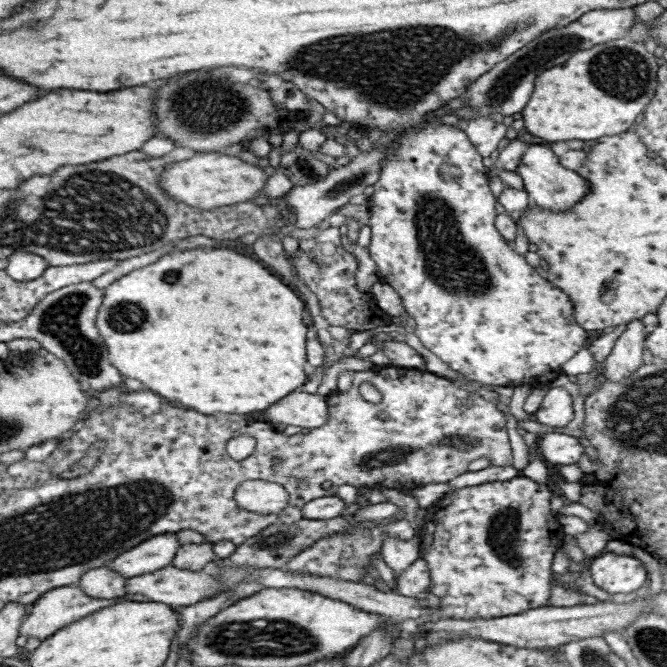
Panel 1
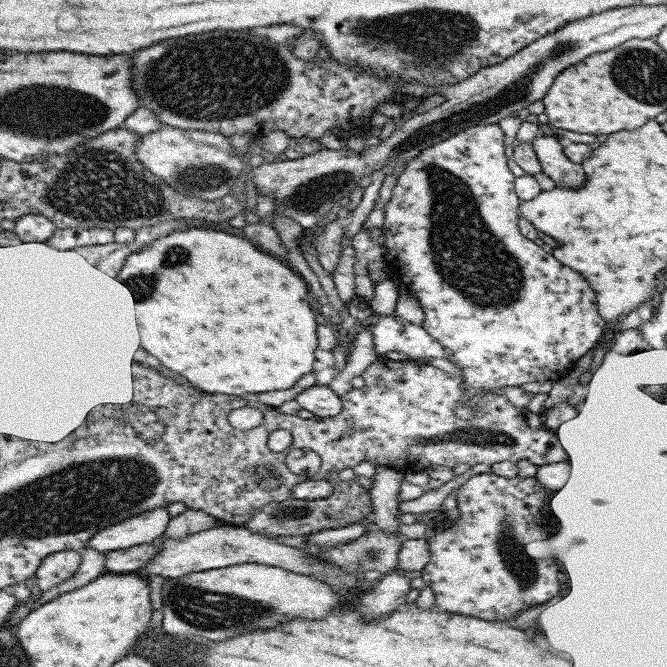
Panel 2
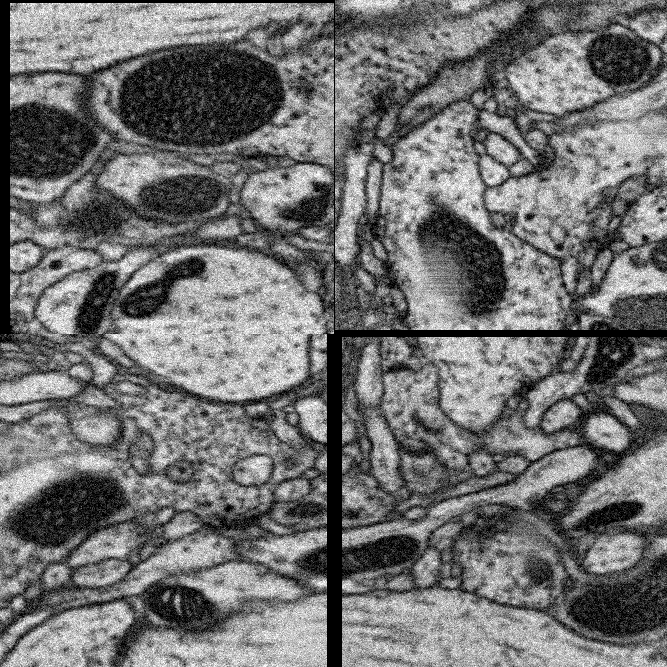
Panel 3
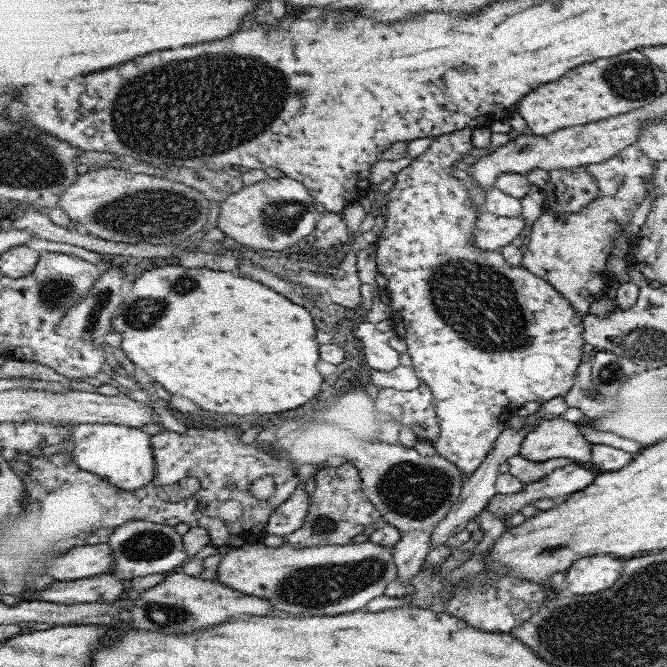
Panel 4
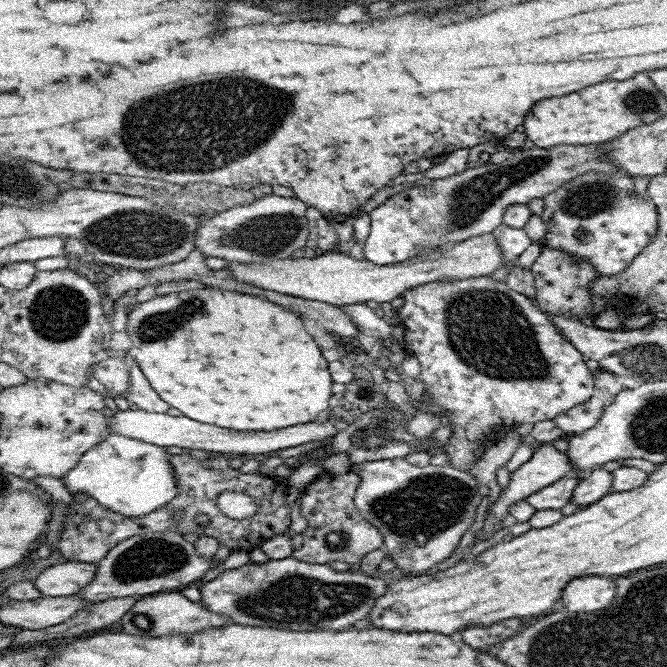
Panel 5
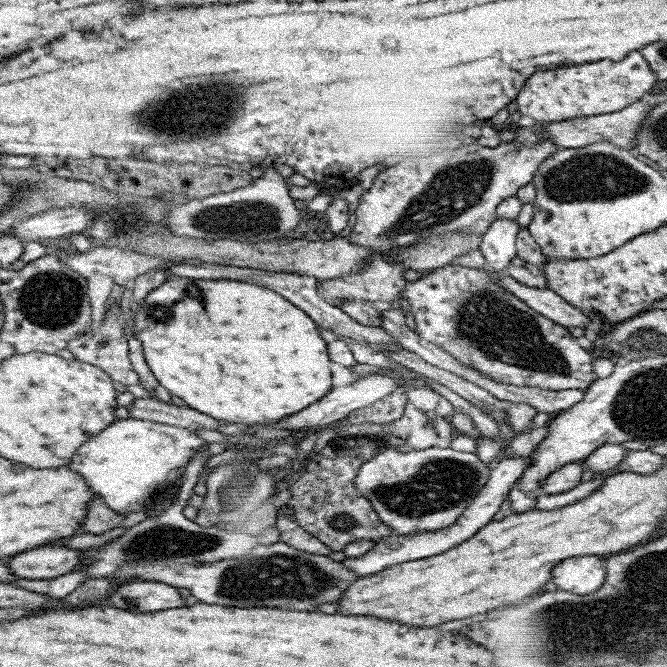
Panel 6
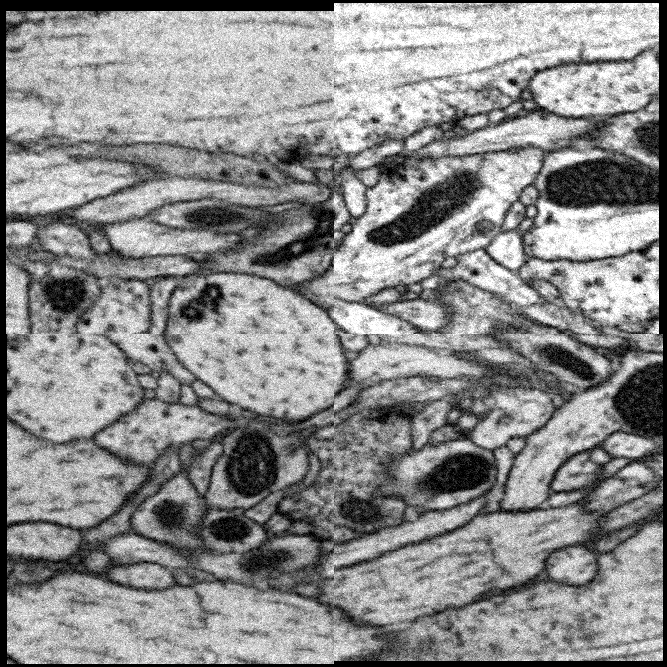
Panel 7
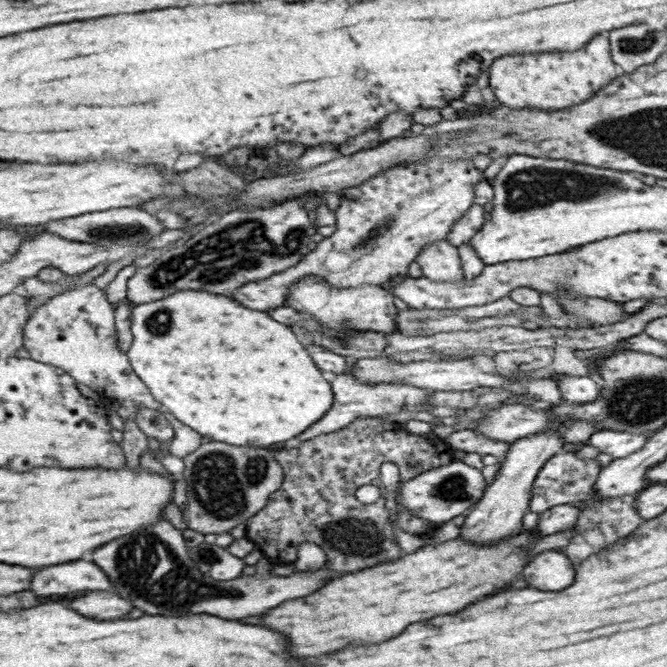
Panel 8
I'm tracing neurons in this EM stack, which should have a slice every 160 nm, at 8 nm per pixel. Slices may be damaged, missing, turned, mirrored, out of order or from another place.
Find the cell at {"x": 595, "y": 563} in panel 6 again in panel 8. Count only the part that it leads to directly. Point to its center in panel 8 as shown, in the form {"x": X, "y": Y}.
{"x": 549, "y": 572}

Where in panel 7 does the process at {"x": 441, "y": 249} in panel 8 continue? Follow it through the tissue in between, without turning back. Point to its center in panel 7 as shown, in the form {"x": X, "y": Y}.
{"x": 479, "y": 270}

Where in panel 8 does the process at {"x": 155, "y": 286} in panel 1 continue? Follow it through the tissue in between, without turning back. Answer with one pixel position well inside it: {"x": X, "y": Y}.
{"x": 234, "y": 375}

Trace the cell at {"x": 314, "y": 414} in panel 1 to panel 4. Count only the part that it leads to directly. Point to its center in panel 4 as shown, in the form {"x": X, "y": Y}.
{"x": 413, "y": 492}

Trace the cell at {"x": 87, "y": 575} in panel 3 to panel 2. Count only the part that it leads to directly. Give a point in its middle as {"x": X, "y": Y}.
{"x": 127, "y": 561}

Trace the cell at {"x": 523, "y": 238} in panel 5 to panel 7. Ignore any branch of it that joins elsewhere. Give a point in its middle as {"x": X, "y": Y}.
{"x": 507, "y": 250}

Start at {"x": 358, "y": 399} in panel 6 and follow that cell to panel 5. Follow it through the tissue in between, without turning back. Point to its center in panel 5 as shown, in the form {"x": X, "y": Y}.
{"x": 156, "y": 429}

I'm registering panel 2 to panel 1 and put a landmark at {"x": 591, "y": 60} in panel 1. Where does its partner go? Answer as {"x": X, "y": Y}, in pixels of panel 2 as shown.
{"x": 612, "y": 60}

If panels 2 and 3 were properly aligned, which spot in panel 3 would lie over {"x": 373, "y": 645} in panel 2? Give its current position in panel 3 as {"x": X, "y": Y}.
{"x": 411, "y": 636}

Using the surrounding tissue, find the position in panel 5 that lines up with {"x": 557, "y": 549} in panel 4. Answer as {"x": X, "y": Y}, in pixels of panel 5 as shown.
{"x": 560, "y": 569}

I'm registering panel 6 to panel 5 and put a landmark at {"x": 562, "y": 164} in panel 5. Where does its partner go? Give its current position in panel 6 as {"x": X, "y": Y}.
{"x": 557, "y": 144}

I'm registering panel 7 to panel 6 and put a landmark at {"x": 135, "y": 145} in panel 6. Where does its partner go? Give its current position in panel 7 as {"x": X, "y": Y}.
{"x": 161, "y": 139}

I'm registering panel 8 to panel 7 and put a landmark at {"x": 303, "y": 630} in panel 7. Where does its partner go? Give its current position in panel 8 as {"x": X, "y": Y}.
{"x": 281, "y": 652}

